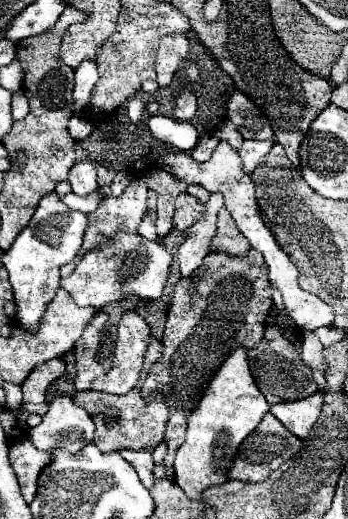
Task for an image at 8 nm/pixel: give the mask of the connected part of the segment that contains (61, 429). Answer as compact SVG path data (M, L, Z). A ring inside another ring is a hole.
M58 397L52 401L48 413L38 427L32 427L28 439L34 447L52 451L66 449L70 453L80 451L94 437L94 423L90 415L74 405L70 397Z

